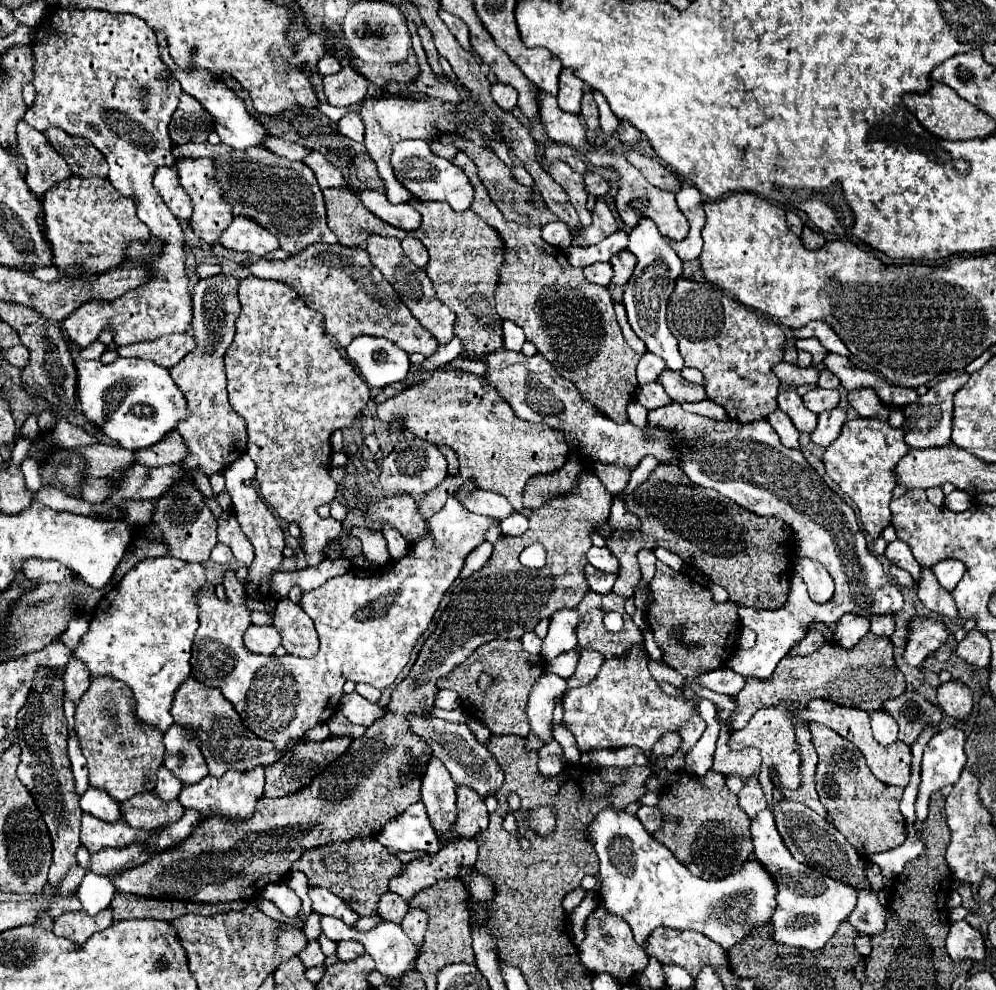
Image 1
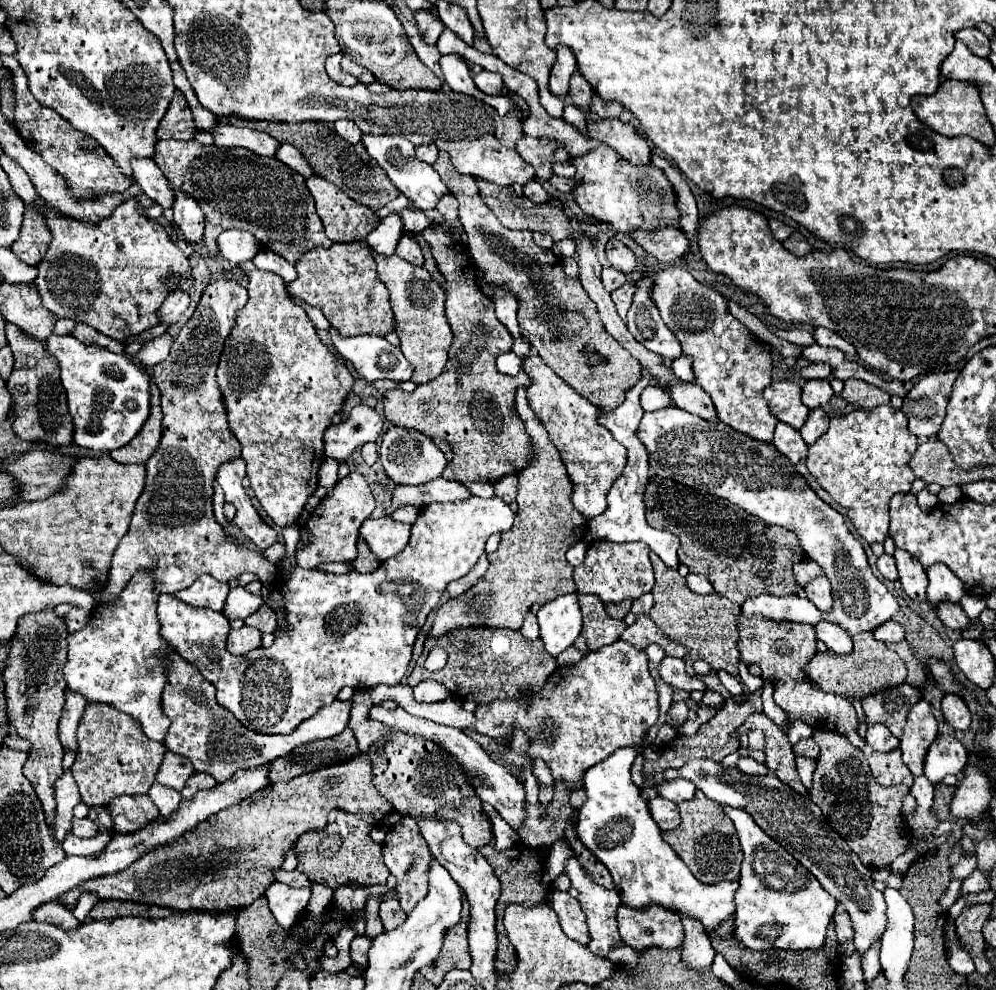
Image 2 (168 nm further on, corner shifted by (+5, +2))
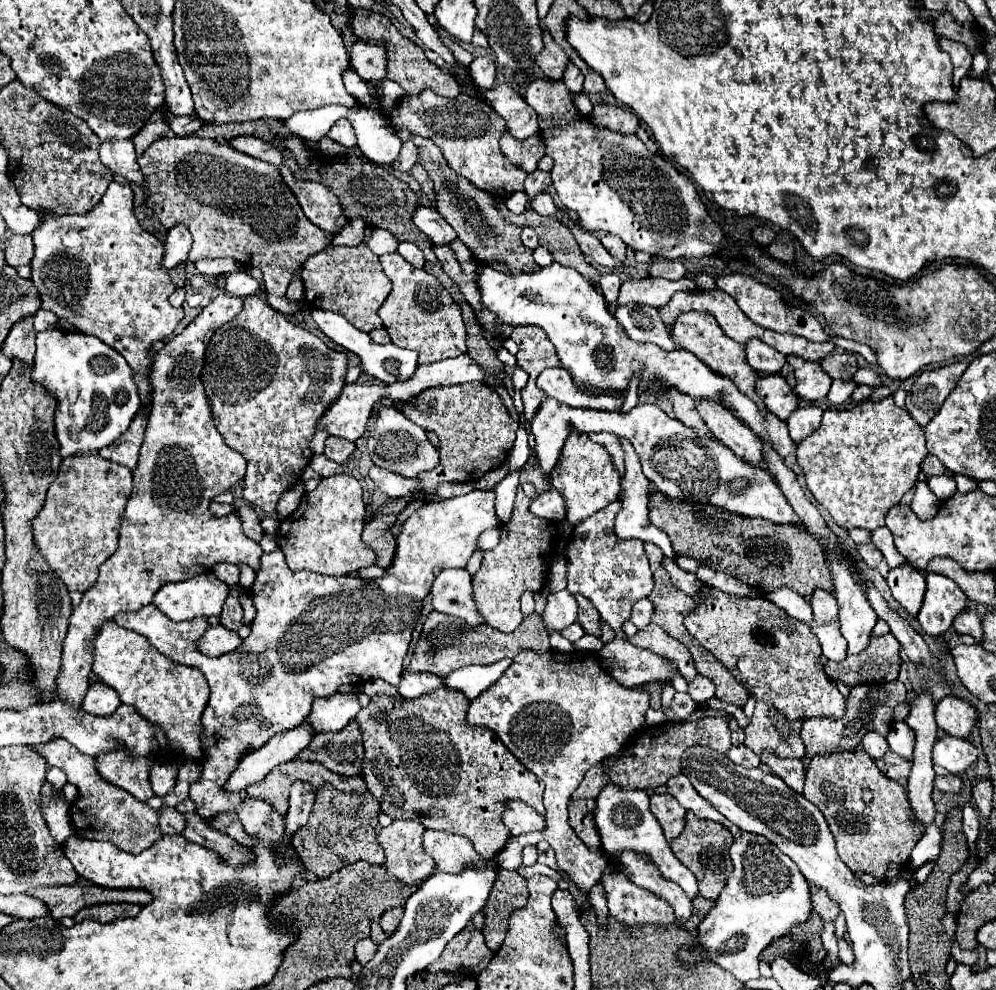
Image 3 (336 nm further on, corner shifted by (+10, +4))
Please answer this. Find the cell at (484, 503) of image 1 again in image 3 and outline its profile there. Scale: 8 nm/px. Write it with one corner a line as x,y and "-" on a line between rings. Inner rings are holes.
372,467
368,471
370,479
376,483
376,487
380,491
384,491
388,497
408,497
418,489
418,479
406,479
398,473
392,473
392,471
386,471
382,467

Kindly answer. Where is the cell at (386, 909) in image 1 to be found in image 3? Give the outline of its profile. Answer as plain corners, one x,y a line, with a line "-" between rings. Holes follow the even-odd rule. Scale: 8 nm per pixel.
398,907
398,909
386,911
386,913
380,917
380,925
382,925
382,929
384,929
384,933
386,933
388,937
394,935
394,931
398,929
398,923
400,923
400,919
402,919
402,913
404,913
404,909

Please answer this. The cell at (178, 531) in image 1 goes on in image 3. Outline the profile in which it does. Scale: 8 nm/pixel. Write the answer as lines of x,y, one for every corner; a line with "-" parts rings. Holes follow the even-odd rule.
228,293
214,297
182,333
178,333
172,341
164,345
164,349
160,349
154,355
152,373
150,373
150,383
154,387
152,409
148,417
146,437
140,447
138,465
132,471
134,489
126,503
126,511
122,515
120,545
116,553
106,563
102,563
98,581
82,595
82,603
72,611
68,635
64,639
62,667
60,667
60,675
56,677
56,699
74,709
82,709
82,697
86,695
90,685
88,681
88,675
92,671
90,637
98,633
98,625
102,625
102,621
114,619
114,613
118,611
138,611
150,605
154,593
162,585
170,581
186,581
194,575
208,573
216,563
234,563
234,565
246,563
252,569
258,569
260,565
262,547
250,537
246,537
238,513
232,511
224,517
214,517
208,509
210,499
214,495
232,489
240,479
244,479
244,473
246,473
246,461
240,457
238,451
230,449
222,441
222,435
214,429
214,421
210,417
210,401
200,381
204,351
210,337
214,335
216,329
220,329
230,319
234,319
242,311
242,305
244,305
244,299
230,297

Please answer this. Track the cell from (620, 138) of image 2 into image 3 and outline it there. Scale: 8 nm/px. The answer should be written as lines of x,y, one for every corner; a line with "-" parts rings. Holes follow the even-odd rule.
608,103
594,105
592,121
596,125
608,127
608,129
614,129
620,133
636,133
636,129
640,125
638,117
632,111
628,111
620,105
608,105

